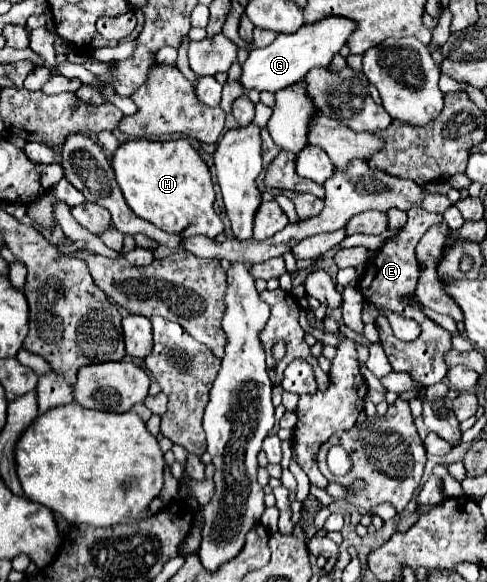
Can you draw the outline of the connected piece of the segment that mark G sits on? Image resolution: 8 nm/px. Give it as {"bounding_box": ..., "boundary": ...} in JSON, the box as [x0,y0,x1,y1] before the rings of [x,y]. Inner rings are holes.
{"bounding_box":[239,16,355,92],"boundary":[[[329,16],[319,20],[317,24],[309,24],[299,28],[295,34],[277,34],[275,42],[265,48],[253,48],[249,58],[241,66],[239,84],[245,90],[257,90],[257,92],[277,92],[287,86],[297,84],[303,80],[303,76],[315,68],[315,66],[327,66],[333,54],[341,50],[341,46],[347,42],[347,36],[355,30],[353,20],[345,20],[339,16]]]}

